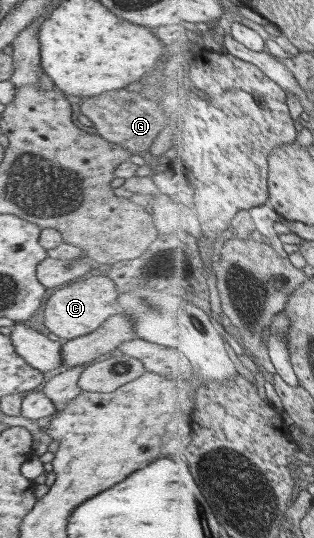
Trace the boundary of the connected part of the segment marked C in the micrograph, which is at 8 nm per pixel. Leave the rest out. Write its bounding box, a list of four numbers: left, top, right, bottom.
[43,276,118,341]

